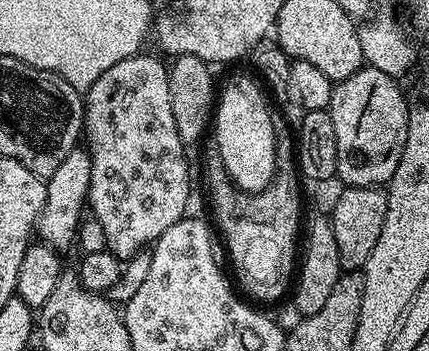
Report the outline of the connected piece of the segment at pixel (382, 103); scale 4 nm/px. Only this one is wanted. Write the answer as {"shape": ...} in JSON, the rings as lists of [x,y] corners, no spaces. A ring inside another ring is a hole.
{"shape":[[[368,64],[355,76],[347,76],[347,80],[334,85],[328,112],[335,123],[336,177],[342,178],[346,187],[384,187],[395,176],[407,144],[411,113],[401,85],[398,79]]]}

